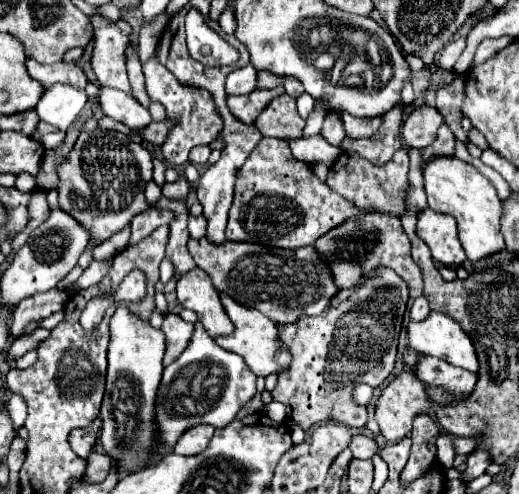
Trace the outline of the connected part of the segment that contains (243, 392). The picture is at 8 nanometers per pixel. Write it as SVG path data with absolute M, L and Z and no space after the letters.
M196 324L192 342L180 354L176 362L164 368L164 376L156 394L156 426L160 436L156 436L156 456L152 460L162 460L164 454L172 452L176 440L198 424L208 424L214 428L228 426L238 410L250 402L256 394L256 376L244 364L238 354L220 348L200 324Z

